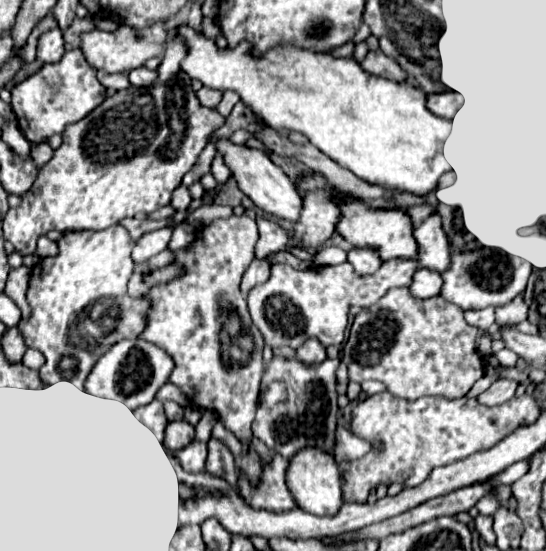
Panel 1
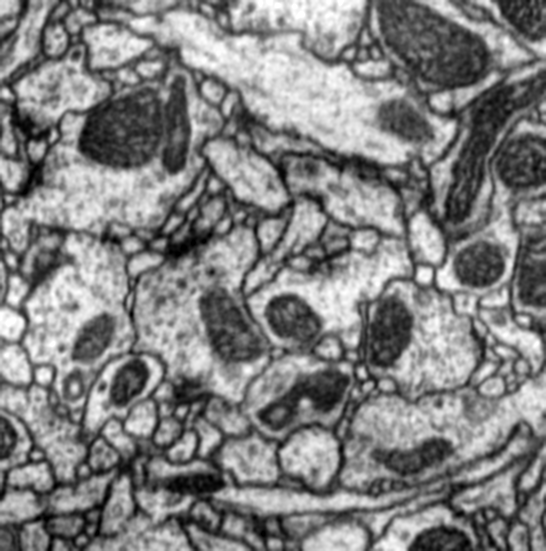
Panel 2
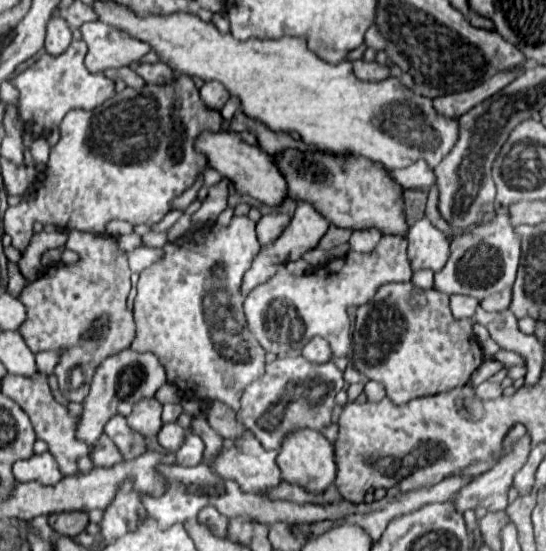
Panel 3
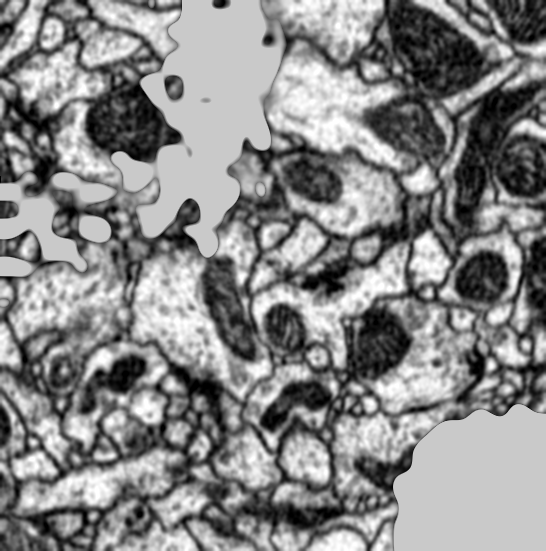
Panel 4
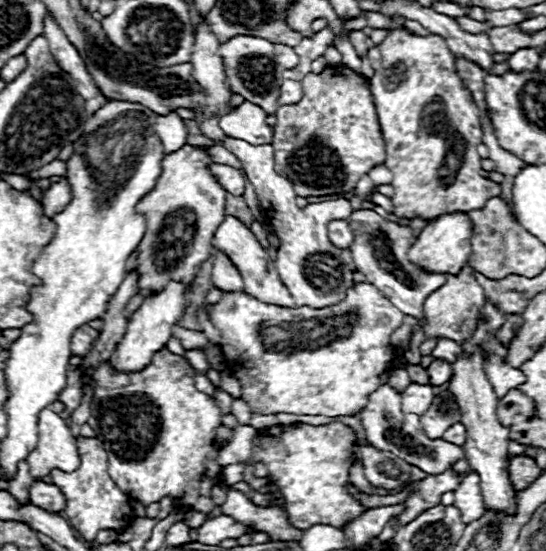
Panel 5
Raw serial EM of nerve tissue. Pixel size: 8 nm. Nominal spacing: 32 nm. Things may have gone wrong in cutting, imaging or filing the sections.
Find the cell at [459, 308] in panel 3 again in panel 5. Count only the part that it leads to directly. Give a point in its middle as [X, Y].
[290, 91]

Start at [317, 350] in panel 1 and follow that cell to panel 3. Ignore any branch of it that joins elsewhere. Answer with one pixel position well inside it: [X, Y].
[318, 351]

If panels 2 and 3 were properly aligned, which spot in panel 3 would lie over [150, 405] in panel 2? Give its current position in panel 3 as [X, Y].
[155, 405]

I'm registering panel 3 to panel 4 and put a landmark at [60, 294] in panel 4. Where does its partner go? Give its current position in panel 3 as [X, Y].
[67, 310]

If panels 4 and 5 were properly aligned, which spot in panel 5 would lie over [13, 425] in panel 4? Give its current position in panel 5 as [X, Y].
[434, 516]

